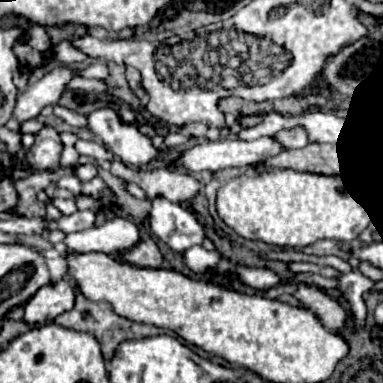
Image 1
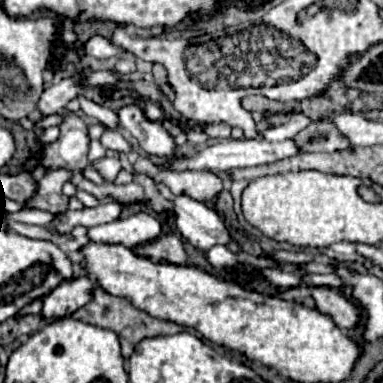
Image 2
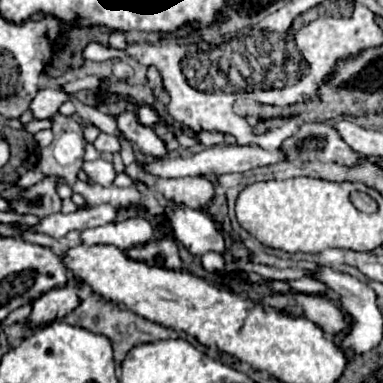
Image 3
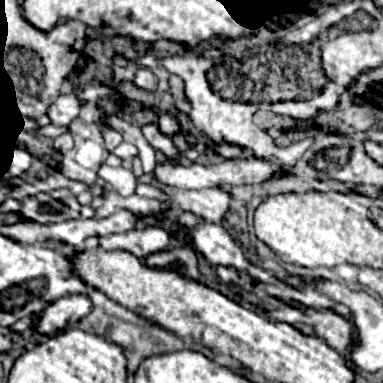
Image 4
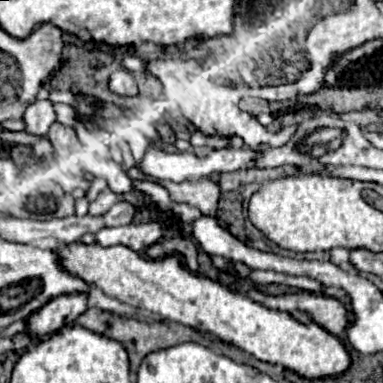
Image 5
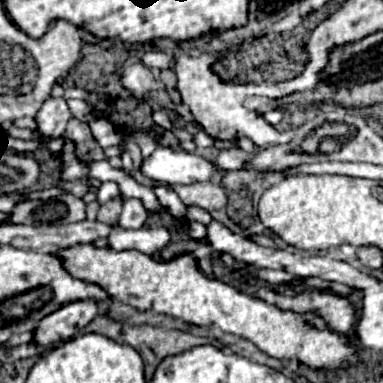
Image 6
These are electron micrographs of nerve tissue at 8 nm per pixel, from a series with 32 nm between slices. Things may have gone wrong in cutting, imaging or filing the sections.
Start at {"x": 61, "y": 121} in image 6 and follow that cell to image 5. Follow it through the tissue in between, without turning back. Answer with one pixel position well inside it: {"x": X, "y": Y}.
{"x": 38, "y": 118}

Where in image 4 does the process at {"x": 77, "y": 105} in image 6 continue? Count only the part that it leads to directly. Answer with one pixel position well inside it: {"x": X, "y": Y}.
{"x": 90, "y": 113}

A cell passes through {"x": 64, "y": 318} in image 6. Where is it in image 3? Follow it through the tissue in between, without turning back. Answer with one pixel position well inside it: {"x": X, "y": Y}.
{"x": 54, "y": 306}

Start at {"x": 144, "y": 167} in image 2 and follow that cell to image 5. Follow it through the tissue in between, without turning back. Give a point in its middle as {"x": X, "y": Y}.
{"x": 204, "y": 193}

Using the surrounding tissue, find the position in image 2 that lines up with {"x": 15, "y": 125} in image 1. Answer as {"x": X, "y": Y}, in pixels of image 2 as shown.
{"x": 42, "y": 117}

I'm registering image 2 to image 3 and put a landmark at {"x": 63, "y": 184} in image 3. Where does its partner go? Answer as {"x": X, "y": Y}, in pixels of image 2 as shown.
{"x": 68, "y": 181}

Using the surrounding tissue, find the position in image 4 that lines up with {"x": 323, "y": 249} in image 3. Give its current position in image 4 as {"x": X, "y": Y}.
{"x": 340, "y": 265}

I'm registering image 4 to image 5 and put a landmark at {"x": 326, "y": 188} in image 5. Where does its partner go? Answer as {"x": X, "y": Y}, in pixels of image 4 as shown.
{"x": 332, "y": 204}

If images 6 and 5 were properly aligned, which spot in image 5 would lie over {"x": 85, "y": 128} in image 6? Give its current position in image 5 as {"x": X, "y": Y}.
{"x": 68, "y": 132}

